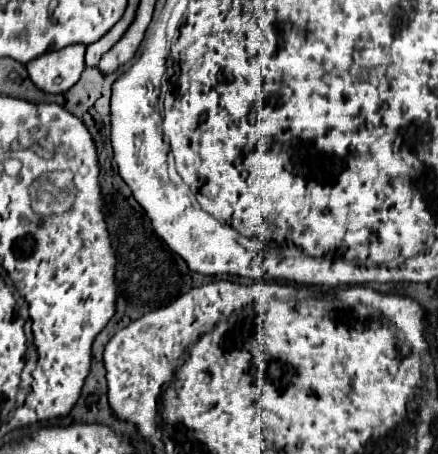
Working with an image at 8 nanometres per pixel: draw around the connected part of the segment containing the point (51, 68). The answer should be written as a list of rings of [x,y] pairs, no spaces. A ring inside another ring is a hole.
[[[71,44],[61,50],[49,50],[27,62],[27,72],[37,88],[49,94],[59,94],[69,90],[79,80],[85,68],[83,56],[85,44]]]

